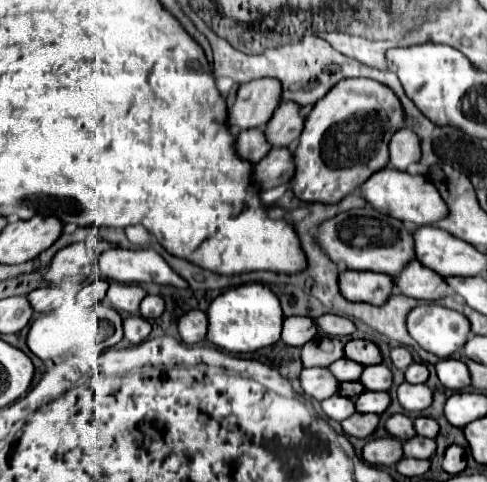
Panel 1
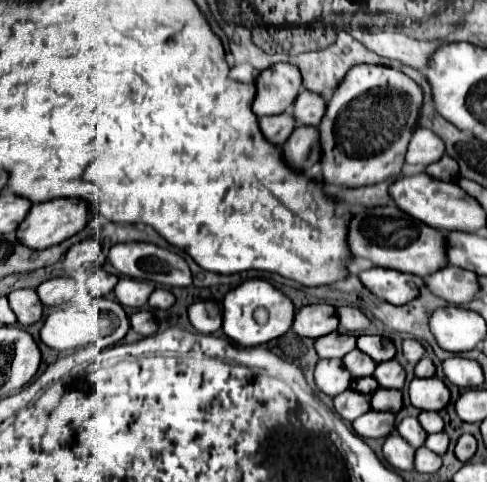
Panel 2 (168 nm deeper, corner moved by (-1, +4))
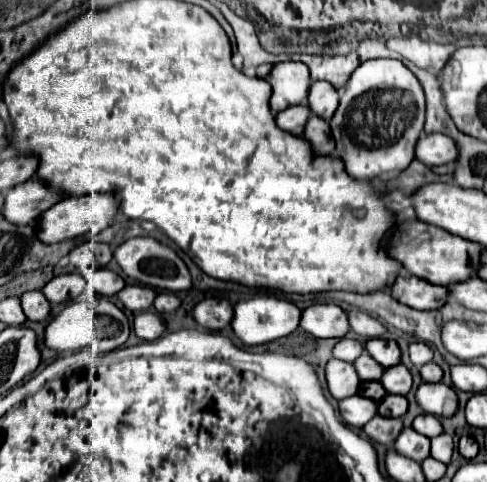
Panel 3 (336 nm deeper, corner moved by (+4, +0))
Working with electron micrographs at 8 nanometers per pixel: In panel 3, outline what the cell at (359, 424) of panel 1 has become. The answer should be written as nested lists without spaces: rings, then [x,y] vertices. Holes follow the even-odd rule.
[[[375,415],[375,419],[363,427],[365,435],[381,445],[393,445],[401,429],[403,429],[401,419],[387,419],[381,415]]]

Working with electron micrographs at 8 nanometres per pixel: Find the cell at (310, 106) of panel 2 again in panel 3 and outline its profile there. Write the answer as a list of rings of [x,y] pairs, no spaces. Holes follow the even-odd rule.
[[[325,81],[311,83],[309,95],[307,95],[307,105],[313,115],[329,121],[333,111],[337,109],[337,103],[339,103],[339,95],[329,83],[325,83]]]

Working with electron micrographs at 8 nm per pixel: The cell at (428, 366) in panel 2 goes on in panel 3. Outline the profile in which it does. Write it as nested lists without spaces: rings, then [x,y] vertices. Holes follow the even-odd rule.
[[[425,363],[425,365],[419,369],[419,373],[421,373],[423,381],[427,381],[427,383],[441,381],[441,377],[443,377],[441,367],[439,367],[439,365],[435,365],[435,363]]]

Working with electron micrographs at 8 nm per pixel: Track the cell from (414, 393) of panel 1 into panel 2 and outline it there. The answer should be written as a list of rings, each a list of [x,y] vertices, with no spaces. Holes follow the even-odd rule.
[[[438,377],[414,379],[410,383],[410,401],[422,411],[442,411],[450,401],[450,391]]]

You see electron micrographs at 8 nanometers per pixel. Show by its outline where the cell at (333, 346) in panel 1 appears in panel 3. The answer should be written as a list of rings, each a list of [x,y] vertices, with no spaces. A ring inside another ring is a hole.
[[[343,337],[343,339],[333,347],[333,357],[335,357],[335,359],[341,359],[341,361],[353,363],[363,351],[365,351],[365,349],[363,349],[363,343],[361,343],[361,341]]]

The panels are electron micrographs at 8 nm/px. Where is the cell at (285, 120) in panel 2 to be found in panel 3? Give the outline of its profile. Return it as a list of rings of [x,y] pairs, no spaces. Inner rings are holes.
[[[295,105],[295,107],[289,107],[281,113],[277,113],[275,123],[277,123],[277,127],[281,127],[281,131],[287,131],[295,137],[301,137],[303,127],[307,123],[307,117],[309,117],[309,109],[301,107],[301,105]]]

